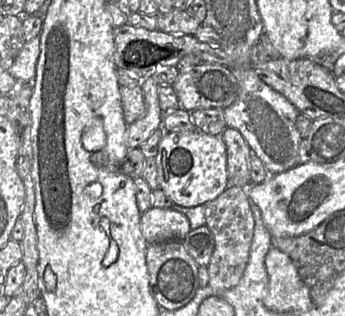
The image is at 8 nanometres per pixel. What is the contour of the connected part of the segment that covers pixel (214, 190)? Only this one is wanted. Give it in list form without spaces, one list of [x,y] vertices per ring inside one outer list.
[[[198,129],[165,133],[154,159],[159,188],[182,207],[206,204],[229,186],[226,145],[222,135],[209,135]]]

